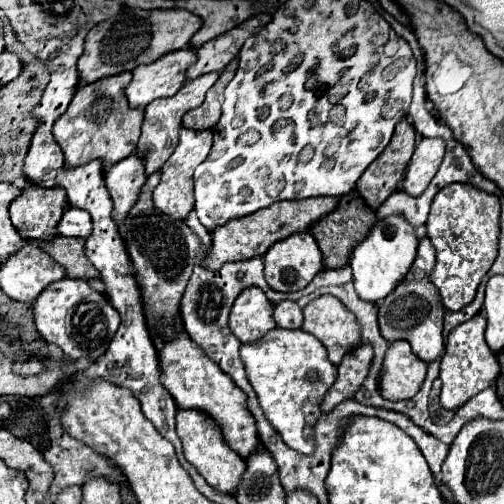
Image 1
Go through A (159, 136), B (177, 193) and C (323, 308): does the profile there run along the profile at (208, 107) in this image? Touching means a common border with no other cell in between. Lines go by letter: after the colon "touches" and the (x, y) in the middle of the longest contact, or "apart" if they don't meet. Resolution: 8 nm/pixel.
A: touches (202, 102)
B: touches (196, 129)
C: apart

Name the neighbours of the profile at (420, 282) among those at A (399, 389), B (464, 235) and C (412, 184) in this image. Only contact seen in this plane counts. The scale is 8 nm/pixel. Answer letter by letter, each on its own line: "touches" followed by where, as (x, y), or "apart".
A: touches (411, 350)
B: touches (432, 271)
C: apart

